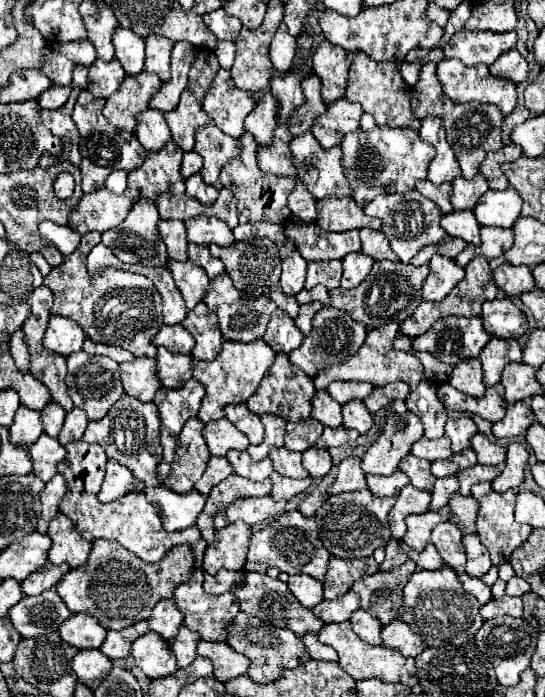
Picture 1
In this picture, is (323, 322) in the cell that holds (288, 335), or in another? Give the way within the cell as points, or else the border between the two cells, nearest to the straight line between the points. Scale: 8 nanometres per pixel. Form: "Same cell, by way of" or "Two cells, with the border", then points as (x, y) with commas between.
Two cells, with the border (289, 355), (290, 352), (292, 352), (292, 350), (300, 348), (305, 337)

